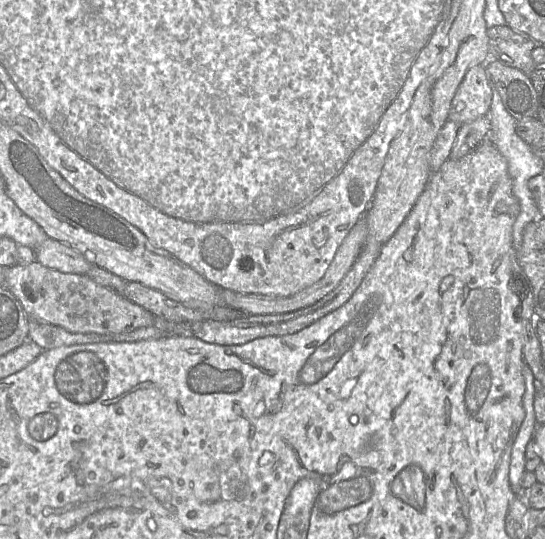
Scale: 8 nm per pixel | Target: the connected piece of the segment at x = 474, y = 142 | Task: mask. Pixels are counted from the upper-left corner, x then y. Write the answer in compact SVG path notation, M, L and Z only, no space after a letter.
M488 115L460 125L449 158L460 159L472 152L485 138L488 139L490 129L491 123Z

